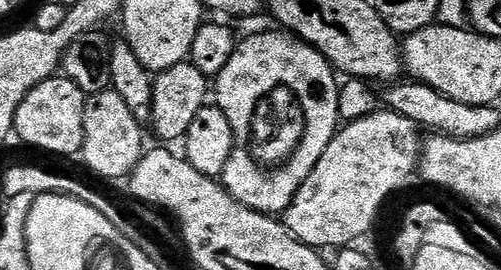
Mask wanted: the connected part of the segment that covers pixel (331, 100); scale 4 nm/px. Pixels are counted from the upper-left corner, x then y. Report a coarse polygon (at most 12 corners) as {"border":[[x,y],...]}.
{"border":[[282,29],[213,79],[221,182],[285,212],[341,126],[340,80]]}

